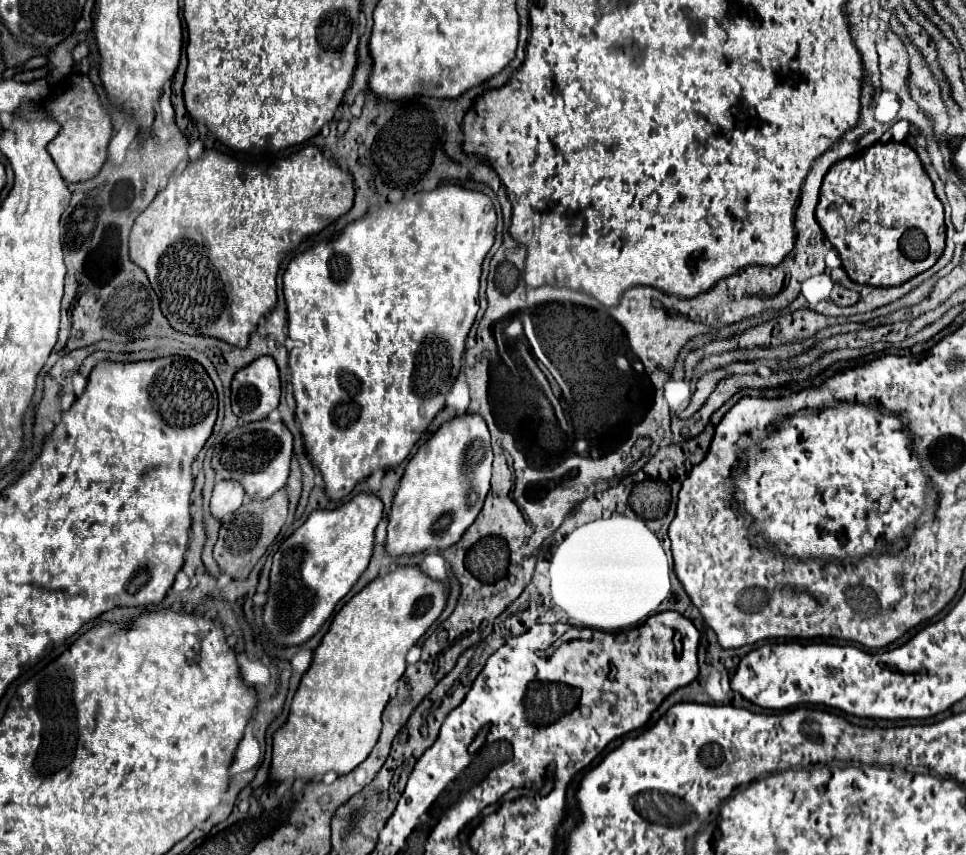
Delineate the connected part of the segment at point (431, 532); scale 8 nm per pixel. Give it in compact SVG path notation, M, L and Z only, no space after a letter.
M480 415L454 417L434 433L410 459L394 495L386 551L392 557L448 549L478 517L490 489L492 447L490 433Z

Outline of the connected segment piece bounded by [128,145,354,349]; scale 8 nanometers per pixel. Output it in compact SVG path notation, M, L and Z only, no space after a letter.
M308 145L304 149L300 149L298 153L292 153L290 157L282 159L276 163L274 169L266 172L259 167L253 166L245 169L244 167L228 157L228 155L222 155L220 151L204 151L204 155L198 159L198 161L192 161L180 175L172 175L166 189L162 189L156 199L150 203L150 207L138 215L134 227L132 227L132 233L130 233L130 259L142 267L148 275L148 281L154 289L154 293L158 295L160 299L160 309L164 313L164 317L168 319L168 323L172 325L172 329L180 331L180 333L188 333L188 335L202 335L202 337L214 337L214 339L220 339L220 341L226 341L228 345L234 345L234 347L240 347L244 349L248 345L248 339L250 339L250 333L252 329L256 327L258 319L264 317L266 313L270 313L276 303L278 303L278 297L276 297L276 273L280 269L280 263L282 259L292 251L292 249L298 249L300 243L310 237L310 235L318 235L324 227L328 227L330 223L334 223L336 219L340 219L342 215L346 215L350 209L352 209L352 201L354 201L354 183L352 183L352 177L348 173L344 173L336 163L328 161L322 151L314 145Z

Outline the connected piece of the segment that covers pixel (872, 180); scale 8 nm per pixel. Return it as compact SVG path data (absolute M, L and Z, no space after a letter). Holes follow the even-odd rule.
M878 143L846 161L838 161L820 187L816 221L842 257L848 277L862 285L898 287L930 269L944 251L944 207L934 195L932 181L918 155L904 143ZM904 233L924 233L928 251L924 261L908 261L900 253Z

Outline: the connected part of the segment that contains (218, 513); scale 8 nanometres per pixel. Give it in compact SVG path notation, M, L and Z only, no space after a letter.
M218 481L212 491L212 501L210 501L210 513L218 521L226 521L240 505L244 499L244 489L236 485L236 481Z

